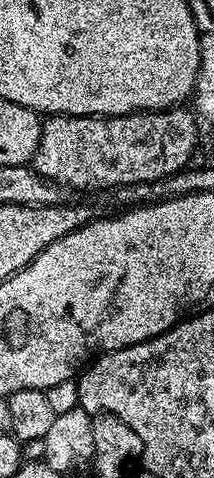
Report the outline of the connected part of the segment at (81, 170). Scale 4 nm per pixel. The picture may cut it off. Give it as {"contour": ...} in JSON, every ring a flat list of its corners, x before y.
{"contour":[[185,106,126,116,49,116,41,125,39,150,33,155,31,167,69,190,114,190,129,183,155,182,190,163,197,148,197,124,198,117]]}

